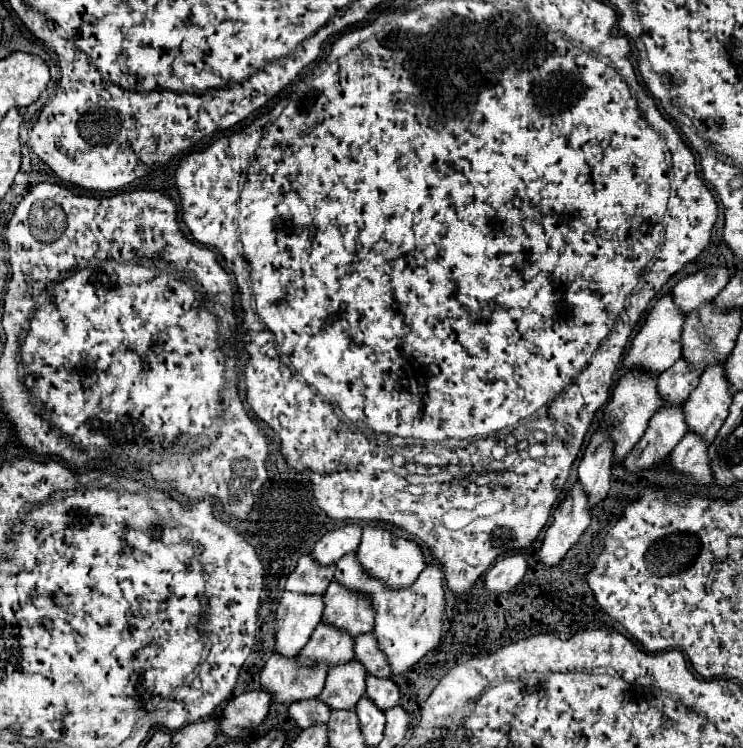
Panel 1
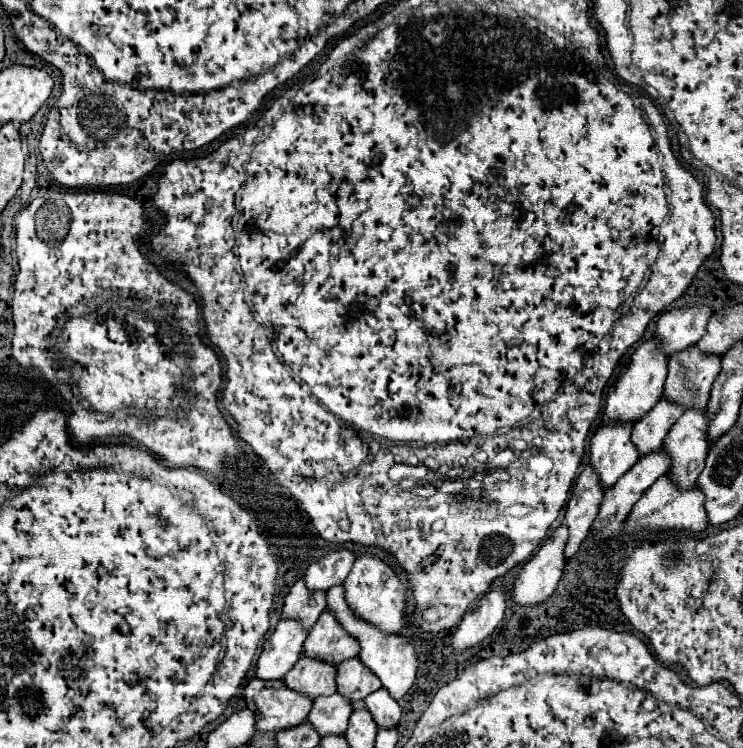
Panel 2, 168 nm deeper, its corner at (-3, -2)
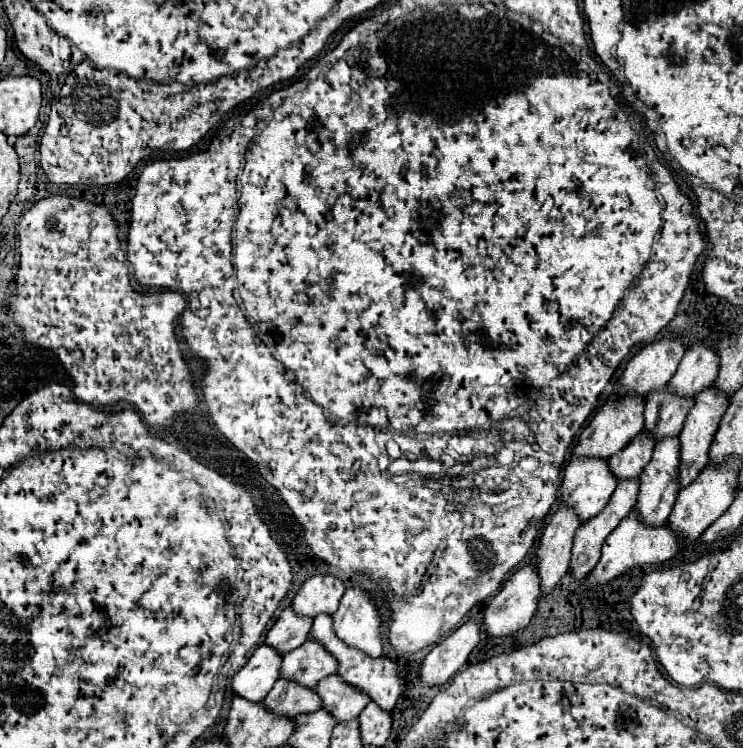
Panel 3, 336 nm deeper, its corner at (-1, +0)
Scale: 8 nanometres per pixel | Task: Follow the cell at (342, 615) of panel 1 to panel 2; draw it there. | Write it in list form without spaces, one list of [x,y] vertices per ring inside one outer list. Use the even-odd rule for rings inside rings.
[[[325,608],[305,640],[305,656],[321,658],[331,664],[341,664],[343,660],[357,654],[359,640],[355,636],[349,636],[349,632],[339,624],[335,614]]]

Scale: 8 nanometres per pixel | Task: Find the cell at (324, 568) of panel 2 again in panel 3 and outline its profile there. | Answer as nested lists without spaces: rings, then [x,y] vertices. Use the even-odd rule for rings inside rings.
[[[313,576],[309,578],[293,600],[293,610],[299,616],[315,618],[319,614],[333,616],[339,608],[339,600],[345,586],[335,576]]]

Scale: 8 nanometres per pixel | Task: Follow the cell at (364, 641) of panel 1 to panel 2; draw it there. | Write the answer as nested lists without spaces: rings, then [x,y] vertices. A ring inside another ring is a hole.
[[[359,656],[345,660],[345,664],[337,666],[337,690],[345,694],[351,702],[363,700],[367,694],[381,688],[381,680],[365,668]]]

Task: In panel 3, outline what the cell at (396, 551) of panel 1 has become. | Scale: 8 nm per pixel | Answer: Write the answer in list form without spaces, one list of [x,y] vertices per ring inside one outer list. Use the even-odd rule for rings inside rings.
[[[349,588],[333,616],[333,632],[347,646],[361,650],[369,658],[379,658],[383,652],[381,618],[371,598],[361,588]]]

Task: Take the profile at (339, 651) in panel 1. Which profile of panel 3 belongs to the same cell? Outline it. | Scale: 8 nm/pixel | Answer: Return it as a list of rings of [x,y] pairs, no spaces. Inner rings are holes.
[[[279,680],[263,702],[265,710],[291,720],[299,714],[311,714],[319,710],[319,698],[315,698],[315,690],[303,690],[303,686],[291,686],[291,682]]]

